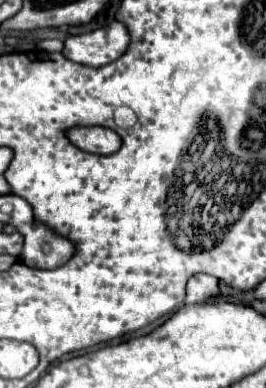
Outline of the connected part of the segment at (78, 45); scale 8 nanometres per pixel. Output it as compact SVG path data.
M112 21L102 29L68 37L62 55L86 67L100 67L118 59L128 47L128 41L126 27L120 21Z

